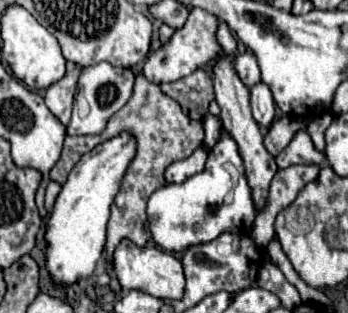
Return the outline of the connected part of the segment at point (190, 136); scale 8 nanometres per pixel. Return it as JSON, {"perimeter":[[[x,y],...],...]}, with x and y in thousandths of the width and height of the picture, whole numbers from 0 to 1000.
{"perimeter":[[[397,236],[379,313],[368,319],[368,332],[351,351],[339,351],[310,383],[310,403],[305,403],[305,415],[293,428],[282,428],[282,435],[190,435],[178,498],[161,518],[161,530],[144,543],[144,569],[155,581],[167,581],[167,588],[184,588],[195,556],[201,556],[201,543],[218,530],[218,518],[230,511],[236,492],[247,492],[276,460],[287,460],[287,454],[345,428],[356,415],[368,415],[374,428],[391,435],[397,486],[391,486],[391,505],[379,511],[379,524],[374,524],[374,537],[368,537],[368,550],[356,562],[345,613],[339,613],[333,639],[328,639],[328,652],[316,665],[310,754],[305,754],[310,837],[322,831],[322,799],[339,786],[339,773],[351,760],[374,760],[397,786],[420,786],[420,773],[431,767],[425,696],[420,696],[420,645],[425,645],[425,633],[443,620],[443,607],[454,607],[454,601],[483,588],[477,569],[471,569],[477,537],[494,518],[546,498],[569,466],[580,466],[580,447],[586,447],[580,390],[552,383],[534,364],[523,364],[511,326],[500,326],[494,313],[466,300],[454,268],[437,268],[408,236]]]}

